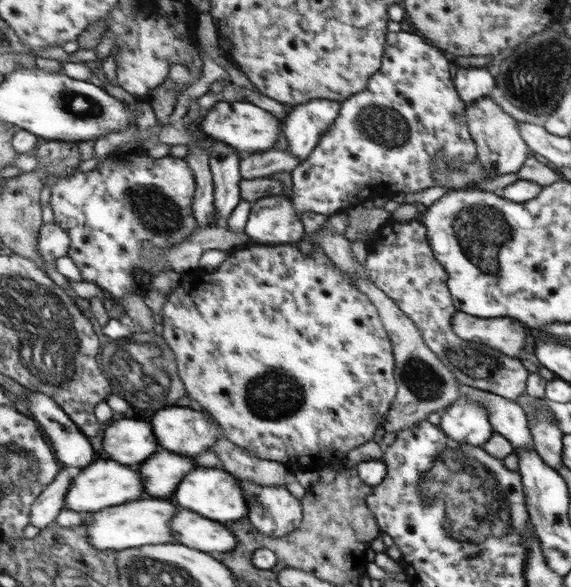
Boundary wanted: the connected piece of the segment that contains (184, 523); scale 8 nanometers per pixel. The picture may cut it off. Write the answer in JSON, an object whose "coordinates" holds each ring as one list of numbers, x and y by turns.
{"coordinates":[[179,508,179,516,171,521,175,524,175,542,209,554,223,554,238,547,238,538,225,524,209,520,187,508]]}

